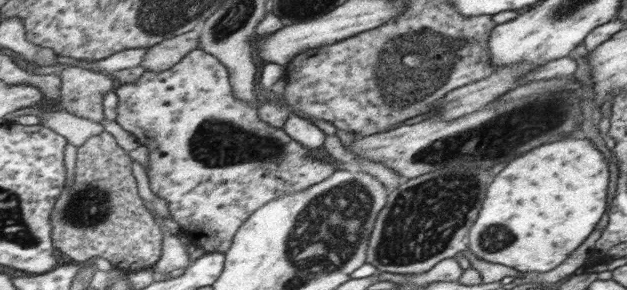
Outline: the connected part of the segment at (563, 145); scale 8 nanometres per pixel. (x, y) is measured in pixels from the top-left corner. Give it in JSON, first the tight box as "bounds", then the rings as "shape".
{"bounds":[468,138,608,273],"shape":[[[570,138],[538,146],[512,160],[488,186],[477,219],[469,230],[468,249],[478,259],[508,266],[520,273],[548,272],[566,261],[602,220],[606,212],[606,186],[608,164],[592,142]]]}

